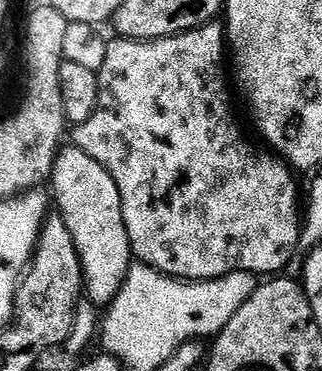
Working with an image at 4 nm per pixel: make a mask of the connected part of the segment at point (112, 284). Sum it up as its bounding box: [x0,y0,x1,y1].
[50,145,133,309]

